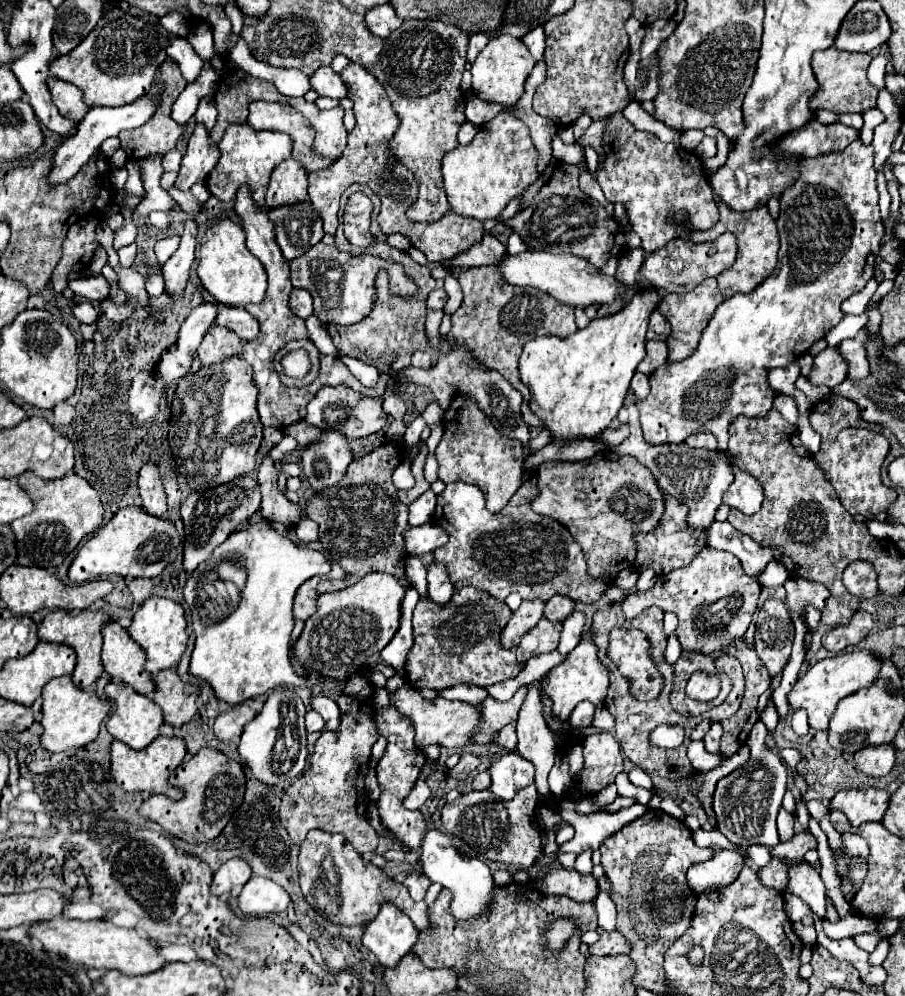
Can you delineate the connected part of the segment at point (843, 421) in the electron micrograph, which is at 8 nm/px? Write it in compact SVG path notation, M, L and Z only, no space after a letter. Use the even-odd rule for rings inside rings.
M830 394L828 400L812 406L810 424L812 424L812 428L814 428L814 424L818 424L818 434L822 438L830 440L830 442L844 428L852 428L852 426L858 426L858 428L864 428L866 426L870 430L880 428L876 424L862 422L858 418L858 406L852 400L846 400L842 396L834 396L834 394ZM826 428L830 428L830 432L826 432Z

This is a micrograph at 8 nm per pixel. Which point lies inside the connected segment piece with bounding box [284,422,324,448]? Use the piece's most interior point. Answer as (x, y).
(304, 435)

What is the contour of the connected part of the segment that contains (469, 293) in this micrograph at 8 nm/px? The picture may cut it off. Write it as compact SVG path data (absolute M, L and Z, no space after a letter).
M474 266L460 272L458 282L464 292L464 300L460 308L452 314L452 326L468 326L468 346L486 364L502 372L502 376L522 394L522 418L528 426L538 426L538 418L530 412L528 400L530 392L520 382L518 376L518 356L522 352L522 344L534 340L538 336L570 336L576 332L574 324L574 308L566 308L566 304L558 304L550 300L544 292L518 288L508 284L498 268L490 266Z

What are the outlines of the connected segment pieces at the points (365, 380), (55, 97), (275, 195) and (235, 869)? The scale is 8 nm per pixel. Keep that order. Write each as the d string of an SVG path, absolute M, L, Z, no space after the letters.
M338 356L340 360L344 360L344 364L348 366L348 370L350 372L354 372L354 376L368 388L372 388L372 386L376 386L378 382L380 382L380 372L378 370L374 370L374 366L366 366L366 364L360 364L358 360L350 360L350 358L346 358L346 356Z
M48 78L48 88L52 102L58 106L62 116L78 122L86 114L86 104L82 104L82 92L74 88L70 82L62 82L58 78Z
M284 160L270 176L266 192L266 208L280 208L286 204L302 204L308 198L308 174L296 160Z
M232 858L226 864L222 864L220 870L214 874L210 894L226 898L236 886L244 886L248 878L250 878L250 866L240 858Z

